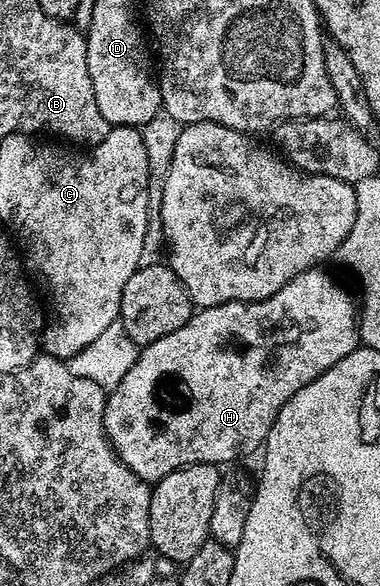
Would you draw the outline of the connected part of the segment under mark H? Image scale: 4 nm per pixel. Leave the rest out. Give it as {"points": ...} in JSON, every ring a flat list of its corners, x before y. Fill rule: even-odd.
{"points":[[317,267,307,269,302,275,290,279,282,291,270,295,261,301,227,301,221,305,215,305,209,309,200,309,193,312,192,318,178,331,170,331,170,335,162,335,154,343,143,346,136,354,136,362,126,371,126,375,111,390,106,401,104,411,104,427,114,446,119,458,143,478,144,481,155,483,161,481,166,475,170,475,176,469,187,465,220,465,224,461,236,461,247,453,252,453,261,448,268,439,268,433,276,421,276,416,282,411,284,404,290,400,295,393,302,391,306,383,318,379,334,363,346,359,361,344,360,330,358,328,358,305,352,302,352,297,327,273,327,268]]}

